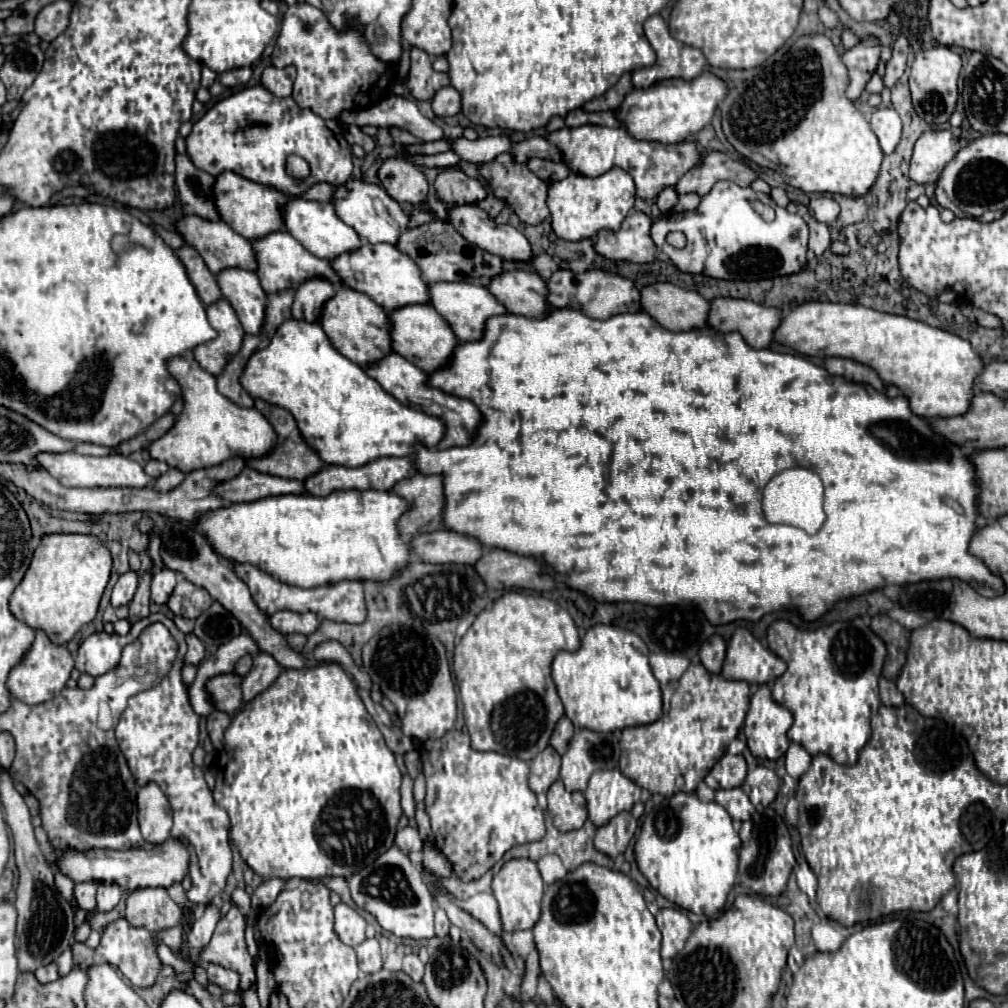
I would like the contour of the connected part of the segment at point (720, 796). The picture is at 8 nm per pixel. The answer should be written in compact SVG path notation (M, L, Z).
M742 787L718 789L715 791L714 799L718 805L722 805L730 813L732 819L738 819L738 821L746 821L746 817L750 817L754 811L754 805L750 803Z

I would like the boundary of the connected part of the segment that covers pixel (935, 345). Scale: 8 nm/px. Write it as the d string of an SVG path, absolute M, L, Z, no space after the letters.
M812 301L812 303L802 303L796 309L792 309L778 325L774 339L780 345L786 345L794 349L800 355L808 357L844 357L858 361L862 365L870 365L884 383L896 385L904 397L910 401L912 413L924 419L934 419L934 417L954 417L954 415L964 415L968 411L968 403L972 397L972 383L974 377L982 371L982 361L970 347L966 339L960 339L948 331L930 327L922 321L914 321L902 315L890 315L890 313L880 313L862 305L846 305L846 303L822 303L822 301Z

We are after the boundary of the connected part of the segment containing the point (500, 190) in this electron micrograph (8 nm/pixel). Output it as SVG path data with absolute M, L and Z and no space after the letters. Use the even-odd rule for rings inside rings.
M508 153L498 155L492 163L486 163L480 167L480 175L486 177L486 181L490 183L490 187L494 189L496 197L504 199L514 211L516 215L530 225L538 225L542 223L550 211L546 207L546 193L548 193L548 183L542 181L540 177L536 177L524 163L514 163L512 157Z

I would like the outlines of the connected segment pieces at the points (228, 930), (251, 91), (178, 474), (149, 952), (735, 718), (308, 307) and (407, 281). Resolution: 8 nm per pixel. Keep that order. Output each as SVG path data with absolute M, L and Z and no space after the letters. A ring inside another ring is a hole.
M232 905L226 917L216 925L208 947L202 951L202 959L236 971L240 975L240 991L246 991L256 983L254 961L244 941L244 915L236 905Z
M264 85L246 87L242 91L232 93L230 97L218 101L200 121L194 123L192 133L186 137L188 157L198 165L198 169L220 175L222 171L234 171L240 177L250 181L258 181L260 185L274 185L274 189L282 189L282 193L302 193L302 189L310 189L318 181L326 181L330 185L342 185L350 179L352 173L352 147L342 137L342 127L336 121L326 121L318 117L312 109L300 107L292 97L278 97L270 93ZM288 155L300 155L310 165L310 177L306 181L296 183L284 171L284 161Z
M168 469L168 473L164 473L162 477L158 477L156 479L156 483L154 483L154 489L156 491L170 491L170 489L174 489L174 487L178 487L182 481L184 481L184 477L186 477L186 473L182 473L180 469Z
M182 909L182 919L180 919L178 925L174 925L170 929L148 931L146 927L130 925L130 921L126 917L118 917L112 923L108 923L108 927L102 933L100 945L94 949L94 953L98 957L102 957L106 963L114 965L124 977L130 979L130 983L134 987L152 987L156 983L156 977L162 971L162 961L158 957L158 945L156 945L156 941L162 941L174 953L180 951L182 949L182 933L184 933L184 927L192 927L194 921L196 921L196 913L192 909Z
M690 665L684 675L661 688L663 714L650 725L626 727L620 735L620 771L634 783L672 797L678 791L692 793L712 765L736 739L750 707L750 685L726 681L722 675L706 673L704 665Z
M312 277L306 279L298 289L296 289L296 297L294 297L294 305L292 305L292 315L294 319L304 319L304 321L318 321L318 311L322 309L322 305L334 297L336 287L334 283L330 283L324 277Z
M364 241L362 249L354 249L354 253L342 253L342 257L336 257L334 261L330 261L330 265L346 287L366 293L372 301L378 301L378 305L382 305L382 309L386 311L392 311L404 305L430 303L426 283L420 279L418 265L390 243L374 245Z

